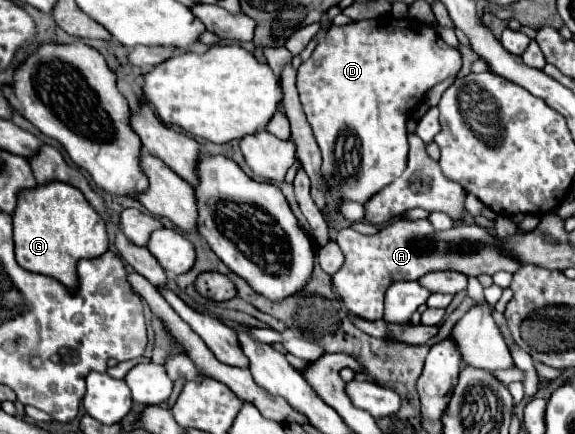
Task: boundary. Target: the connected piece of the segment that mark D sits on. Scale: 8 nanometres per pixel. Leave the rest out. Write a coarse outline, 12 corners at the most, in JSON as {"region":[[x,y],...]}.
{"region":[[416,20],[332,26],[298,68],[324,214],[402,176],[460,52]]}

